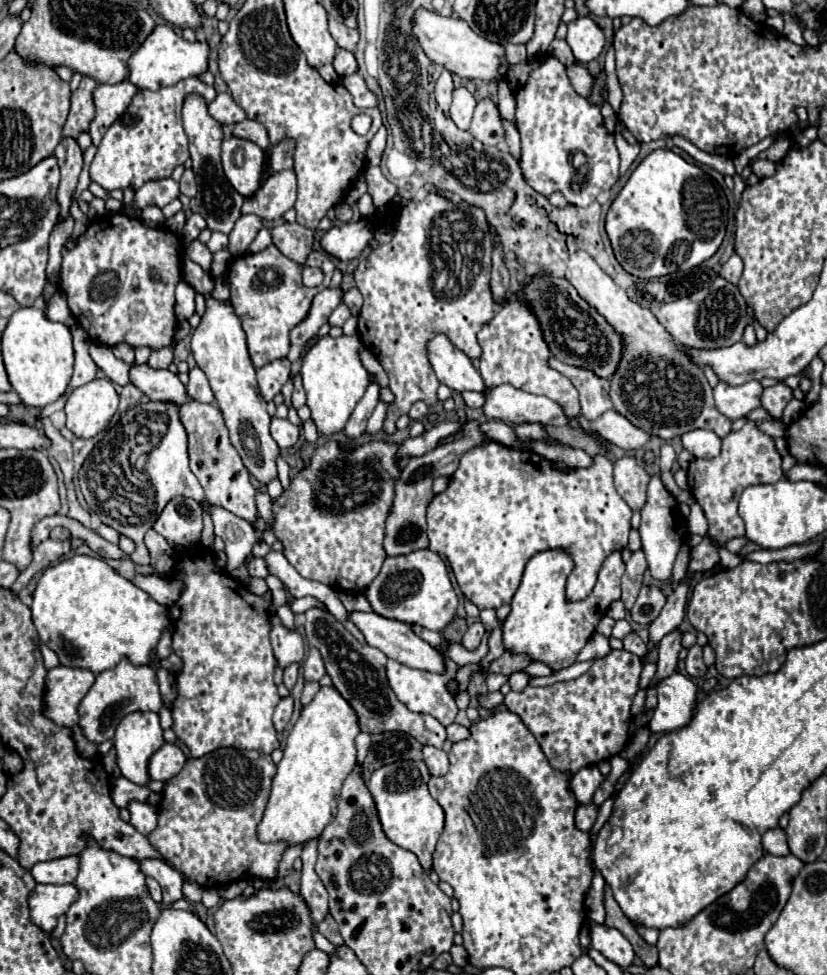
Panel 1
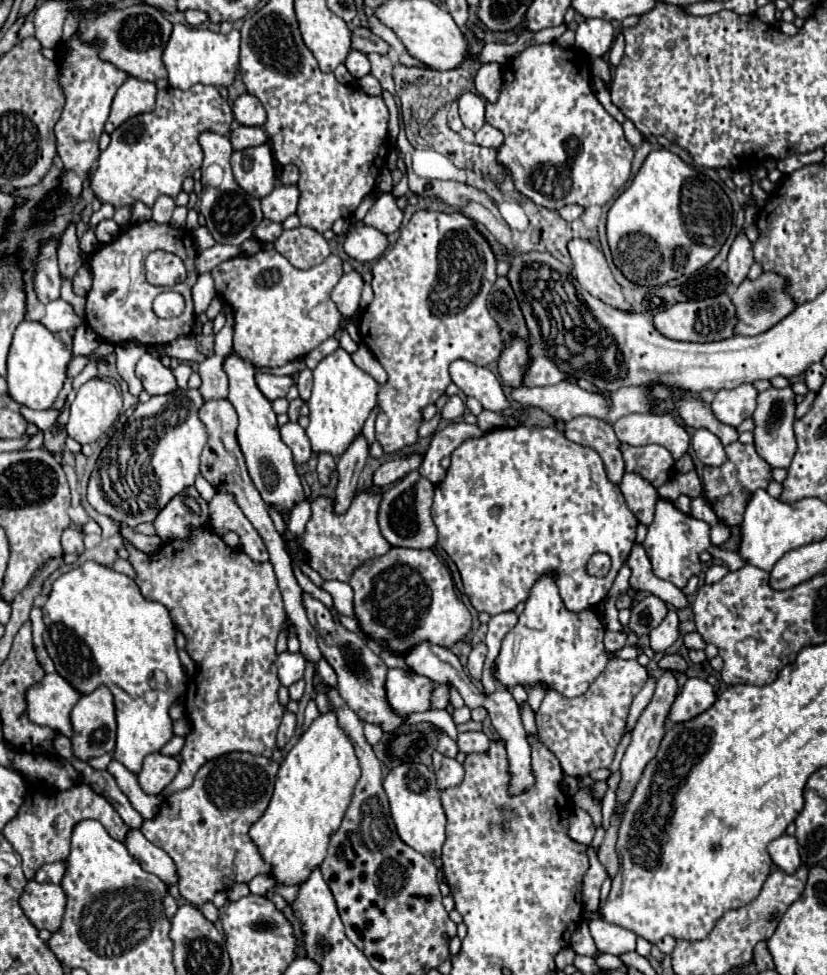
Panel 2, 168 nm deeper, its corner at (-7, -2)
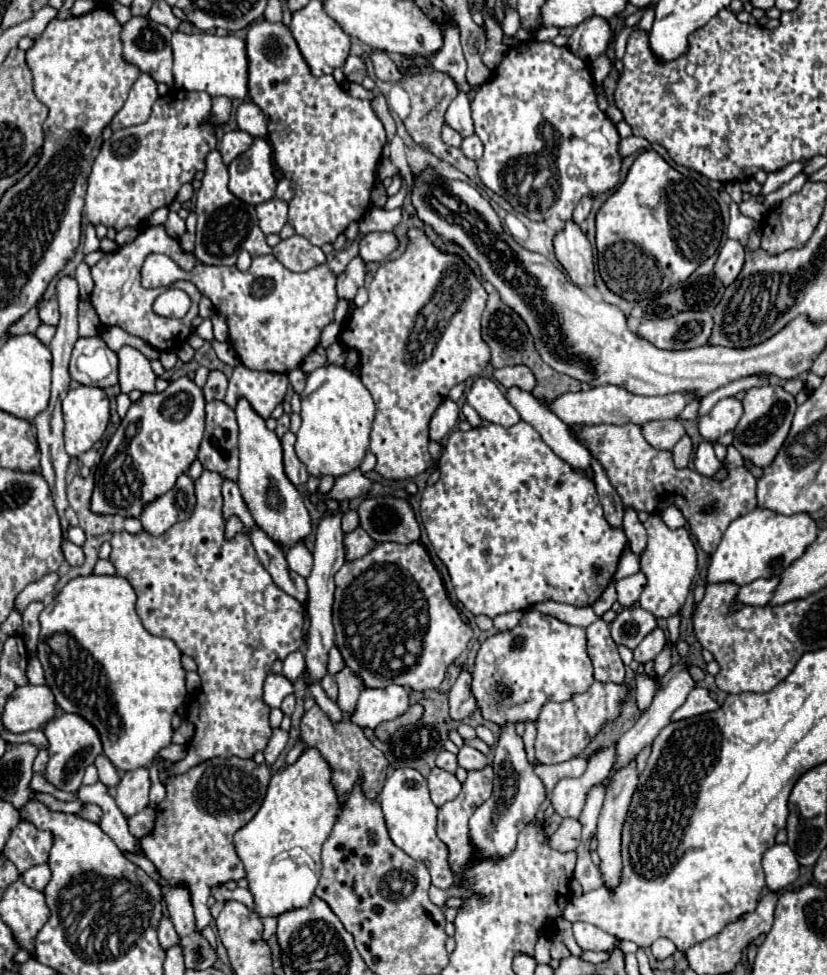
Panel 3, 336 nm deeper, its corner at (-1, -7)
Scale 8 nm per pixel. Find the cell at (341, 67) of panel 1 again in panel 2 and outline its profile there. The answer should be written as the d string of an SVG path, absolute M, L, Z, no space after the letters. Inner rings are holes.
M351 50L345 60L345 66L355 78L363 78L365 74L369 74L369 60L367 60L367 54L363 54L363 52Z

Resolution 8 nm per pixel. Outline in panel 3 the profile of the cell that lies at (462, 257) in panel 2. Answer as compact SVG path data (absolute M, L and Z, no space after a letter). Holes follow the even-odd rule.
M411 227L407 231L405 251L397 259L381 263L369 285L369 301L363 307L353 309L351 319L341 331L341 343L359 353L361 381L373 395L377 407L369 451L375 453L375 471L383 477L407 479L429 467L429 421L435 409L445 401L451 387L477 377L491 361L489 345L485 345L481 337L481 313L485 301L487 291L469 265L459 255L437 249L423 229Z

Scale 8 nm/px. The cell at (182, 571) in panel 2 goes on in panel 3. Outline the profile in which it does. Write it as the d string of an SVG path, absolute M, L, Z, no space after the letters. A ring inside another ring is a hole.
M203 471L203 475L195 481L197 505L193 515L187 521L175 523L161 537L153 537L145 531L139 535L123 531L113 533L111 539L113 551L109 559L117 567L117 575L125 577L135 589L139 597L137 613L143 627L151 635L173 639L179 651L197 663L197 673L201 677L201 697L197 697L197 705L189 711L189 721L195 725L191 747L187 747L185 759L173 763L171 769L161 769L159 779L163 785L169 777L187 773L191 767L207 759L233 755L253 759L257 751L263 751L271 737L269 705L261 701L265 677L275 659L283 661L291 651L297 651L303 645L303 615L299 601L273 583L271 575L257 559L247 535L237 533L231 541L223 537L225 519L221 515L221 483L223 479L217 473Z

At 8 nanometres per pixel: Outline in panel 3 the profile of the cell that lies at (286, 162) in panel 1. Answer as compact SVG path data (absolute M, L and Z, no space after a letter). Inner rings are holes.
M281 179L281 181L277 183L275 197L277 197L277 199L283 199L283 201L291 201L291 197L293 197L293 183L291 183L289 179Z

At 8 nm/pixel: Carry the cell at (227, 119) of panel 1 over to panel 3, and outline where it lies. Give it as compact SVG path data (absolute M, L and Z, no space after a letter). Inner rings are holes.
M245 101L237 107L237 125L241 131L253 137L267 137L267 119L263 111L251 101Z

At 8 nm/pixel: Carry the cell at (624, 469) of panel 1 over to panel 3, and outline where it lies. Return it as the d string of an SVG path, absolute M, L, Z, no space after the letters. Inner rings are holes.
M625 507L625 517L623 517L623 529L625 529L625 535L629 539L629 545L631 545L631 551L641 555L645 545L647 545L647 531L643 527L643 523L639 521L637 517L637 511L635 509L629 509Z

